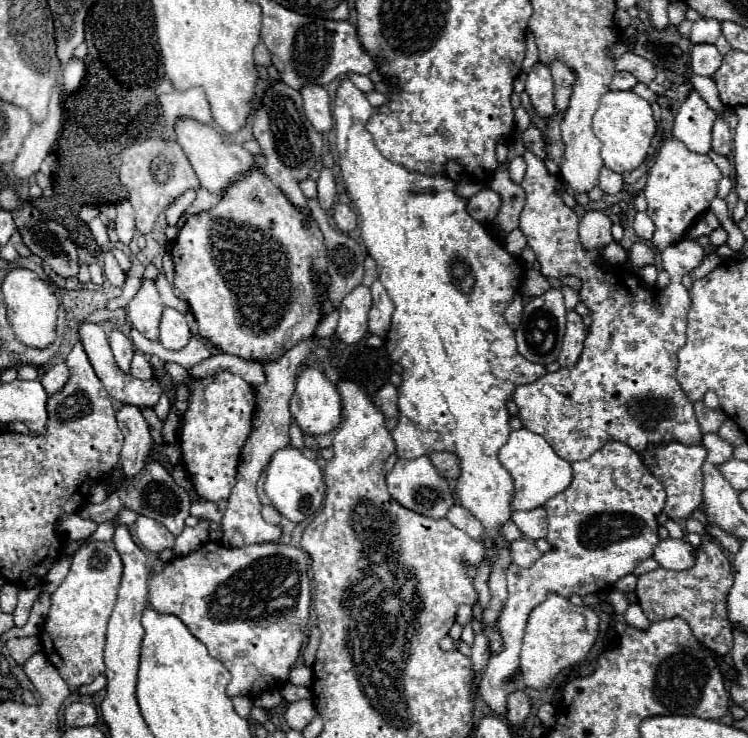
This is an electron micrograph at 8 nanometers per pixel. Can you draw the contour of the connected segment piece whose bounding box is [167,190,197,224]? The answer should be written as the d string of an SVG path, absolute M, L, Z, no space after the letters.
M187 190L183 196L179 196L169 208L167 208L167 224L177 224L177 220L181 218L181 214L185 212L185 208L195 200L197 190Z

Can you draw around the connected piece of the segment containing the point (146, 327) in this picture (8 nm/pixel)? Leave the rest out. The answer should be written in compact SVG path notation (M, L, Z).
M143 280L135 298L127 304L127 318L133 328L137 328L145 338L159 338L159 320L163 312L161 296L151 280Z

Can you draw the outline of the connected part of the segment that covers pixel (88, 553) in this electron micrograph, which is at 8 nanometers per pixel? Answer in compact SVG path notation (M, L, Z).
M91 542L75 554L67 578L51 594L51 610L41 630L41 642L45 656L59 670L61 678L73 692L83 684L91 684L99 674L105 672L105 630L117 600L121 576L123 562L115 546L111 542Z

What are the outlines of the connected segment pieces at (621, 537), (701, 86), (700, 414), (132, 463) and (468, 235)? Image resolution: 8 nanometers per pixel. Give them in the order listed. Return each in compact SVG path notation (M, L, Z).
M607 442L601 450L597 450L593 456L581 462L573 462L573 482L571 486L551 498L545 504L547 516L549 516L549 534L547 542L553 546L549 552L545 552L531 568L521 568L517 564L511 564L507 568L507 588L509 596L505 602L505 608L499 616L497 628L503 636L505 650L501 654L495 654L489 658L489 664L485 668L483 680L479 684L479 694L487 702L487 706L497 714L507 712L507 694L515 690L515 682L507 682L507 676L513 676L519 668L519 652L521 652L521 640L527 628L529 612L539 606L551 592L569 598L571 594L595 594L599 590L611 588L621 576L631 574L633 566L637 562L649 558L653 554L653 546L659 542L657 536L657 518L663 512L665 506L665 490L663 484L649 472L643 458L629 448L623 442Z
M691 74L691 84L693 84L693 90L699 92L699 96L709 104L709 108L713 108L715 112L723 112L727 106L719 100L719 94L717 94L717 88L715 84L711 82L711 78L705 78L705 76L699 76L699 74Z
M701 400L695 402L695 414L701 424L701 432L717 432L727 418L727 414L721 408L707 408Z
M121 406L115 414L117 424L125 436L125 444L121 450L121 468L125 476L135 476L145 466L145 458L151 452L151 434L149 426L137 406Z
M347 78L341 80L339 88L337 88L337 98L335 98L335 108L333 108L333 118L335 118L335 136L337 136L337 152L339 152L339 166L341 166L341 174L343 174L343 180L345 180L345 186L347 186L347 192L349 192L349 198L353 202L353 208L357 210L357 216L359 216L359 224L361 224L361 238L363 238L363 244L369 252L369 256L377 262L377 272L379 272L379 280L381 284L385 286L389 298L393 300L395 304L395 312L393 312L393 322L391 322L391 330L387 334L387 340L385 340L385 348L389 352L389 356L393 358L393 362L401 364L403 372L401 372L401 386L399 386L399 402L397 402L397 408L399 408L399 420L397 420L397 426L391 430L391 438L395 440L395 454L399 458L419 458L419 456L425 456L429 452L453 452L457 458L459 458L459 468L461 468L461 474L459 474L459 480L457 480L457 486L455 486L455 498L459 500L459 504L463 508L467 508L485 528L483 536L481 536L481 544L485 548L485 556L483 560L475 566L477 574L473 578L473 586L477 590L477 596L479 596L479 606L481 610L485 610L489 606L489 600L491 600L491 588L489 588L489 576L491 576L491 568L499 556L499 552L503 548L509 548L511 544L501 536L501 526L507 524L511 520L511 500L515 496L515 482L511 478L511 474L501 466L497 454L499 454L499 448L507 442L509 434L511 434L511 426L509 426L509 412L507 412L507 402L513 400L513 392L517 386L521 384L531 384L539 378L543 378L547 372L541 364L535 364L535 362L529 362L525 358L521 358L521 354L517 352L517 346L515 346L515 336L513 336L513 330L511 326L505 322L503 318L503 312L507 308L507 304L513 300L513 294L519 292L519 280L521 280L521 266L517 262L517 258L513 258L491 234L489 234L489 228L477 220L473 220L467 212L465 212L465 204L467 200L465 198L457 198L453 194L453 182L449 178L445 178L443 174L441 176L423 176L419 172L407 172L403 166L399 164L393 164L389 162L387 158L383 158L383 154L375 148L373 140L371 140L371 134L365 130L365 122L369 120L369 116L375 114L375 108L369 104L369 100L365 98L365 94L361 90L357 90Z

